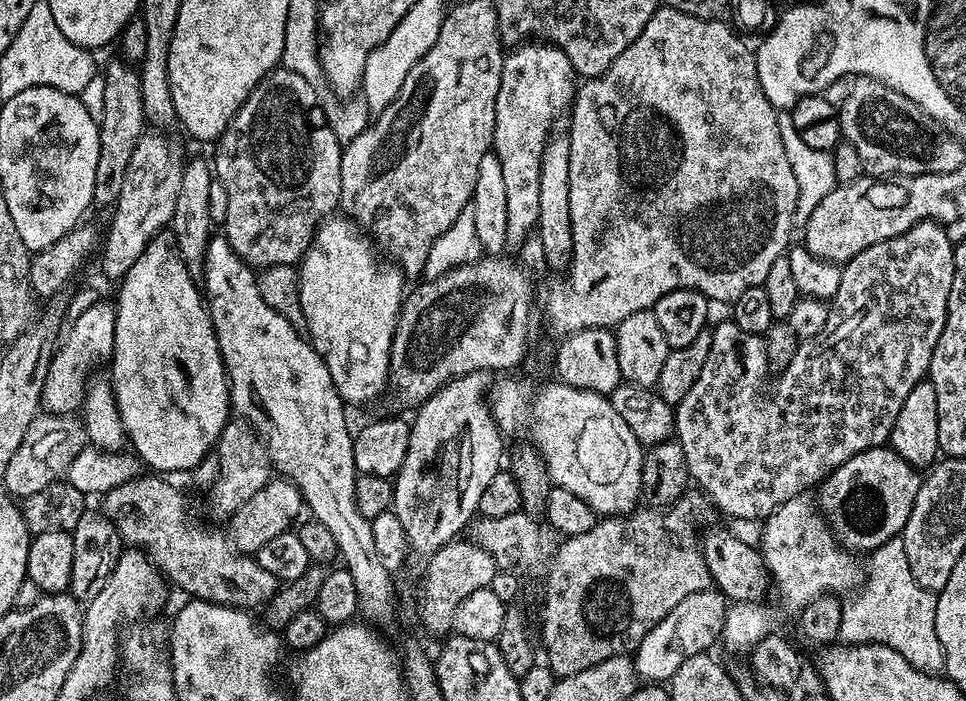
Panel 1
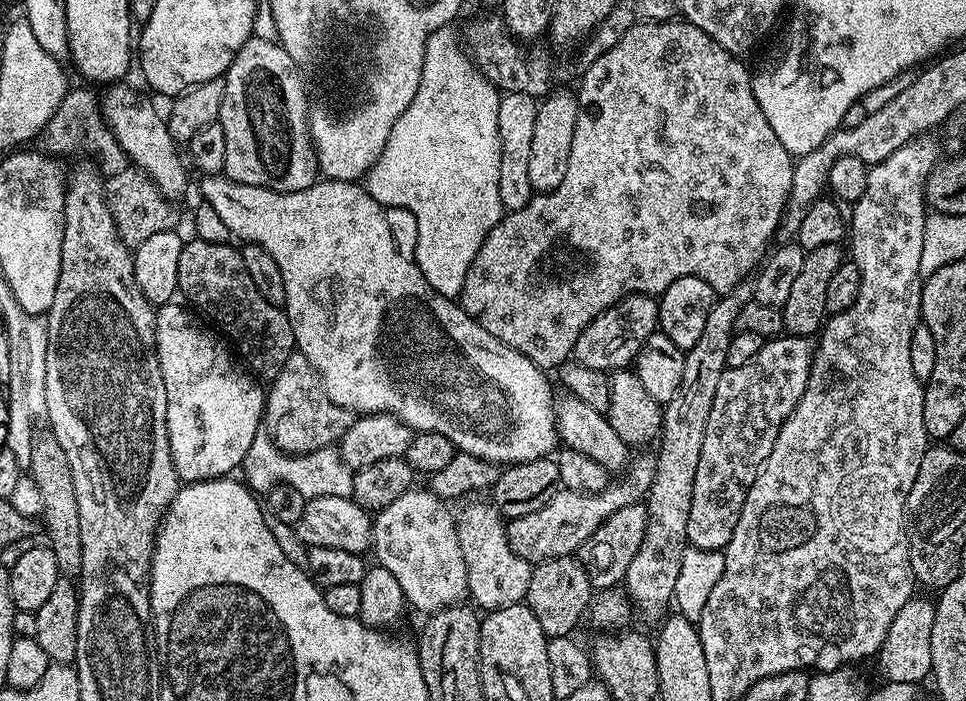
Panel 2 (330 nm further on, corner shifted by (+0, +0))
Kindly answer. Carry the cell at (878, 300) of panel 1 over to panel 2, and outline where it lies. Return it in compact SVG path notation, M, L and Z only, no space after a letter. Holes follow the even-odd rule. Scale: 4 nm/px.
M781 334L765 342L762 350L758 350L758 354L754 354L746 366L724 369L722 379L718 382L718 391L714 393L710 422L706 422L706 438L702 438L698 474L694 474L694 502L690 506L690 522L686 522L686 534L691 547L715 552L728 547L734 526L738 526L738 514L742 514L746 494L750 486L754 486L754 478L758 478L766 458L770 458L770 450L774 450L780 427L794 406L798 406L806 390L813 351L813 345L805 337Z

